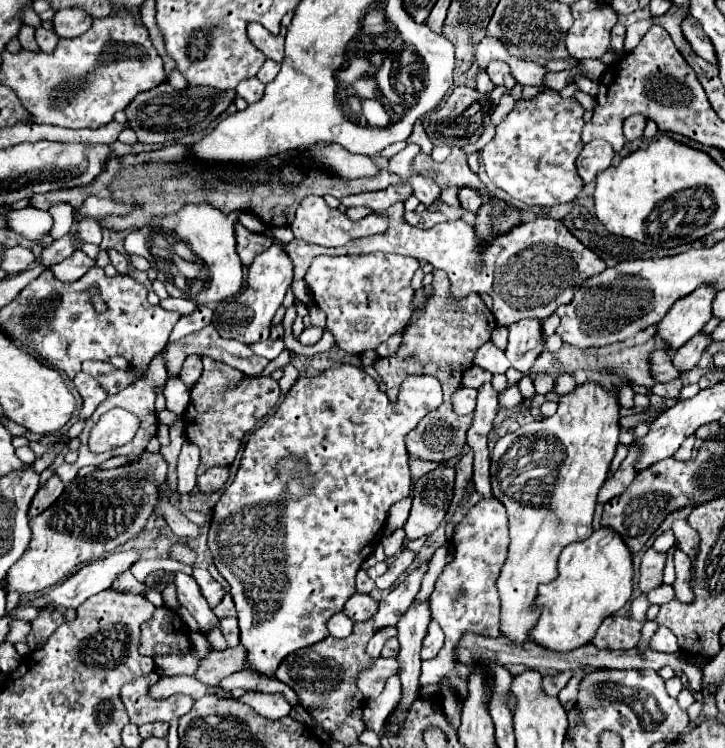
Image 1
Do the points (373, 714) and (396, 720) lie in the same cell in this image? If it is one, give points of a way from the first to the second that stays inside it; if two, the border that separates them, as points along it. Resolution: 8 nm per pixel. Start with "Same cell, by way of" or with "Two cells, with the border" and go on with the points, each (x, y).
Two cells, with the border (378, 733), (384, 722), (389, 718), (389, 715), (392, 715), (392, 712), (396, 709), (397, 703), (400, 702), (402, 695), (400, 681)

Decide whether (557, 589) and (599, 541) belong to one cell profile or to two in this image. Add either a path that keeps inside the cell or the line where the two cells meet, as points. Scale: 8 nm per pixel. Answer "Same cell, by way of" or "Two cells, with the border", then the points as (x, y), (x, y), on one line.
Same cell, by way of (580, 590)

